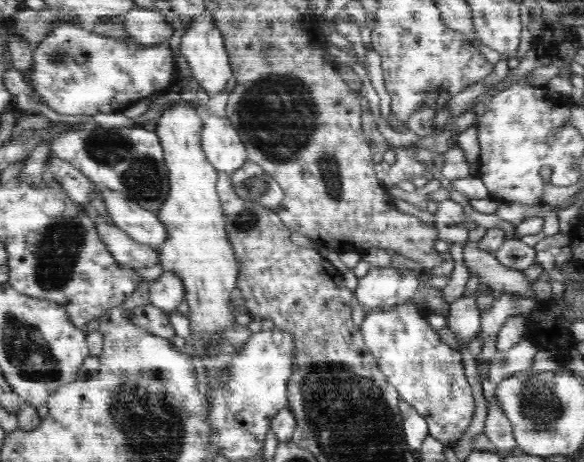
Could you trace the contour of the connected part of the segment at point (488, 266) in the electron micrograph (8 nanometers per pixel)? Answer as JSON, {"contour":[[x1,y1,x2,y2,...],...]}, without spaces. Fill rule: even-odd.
{"contour":[[478,241,465,244,464,258,470,276,476,276,490,289,524,298,533,296,534,284,525,277,524,272,501,265,494,254,479,251]]}

